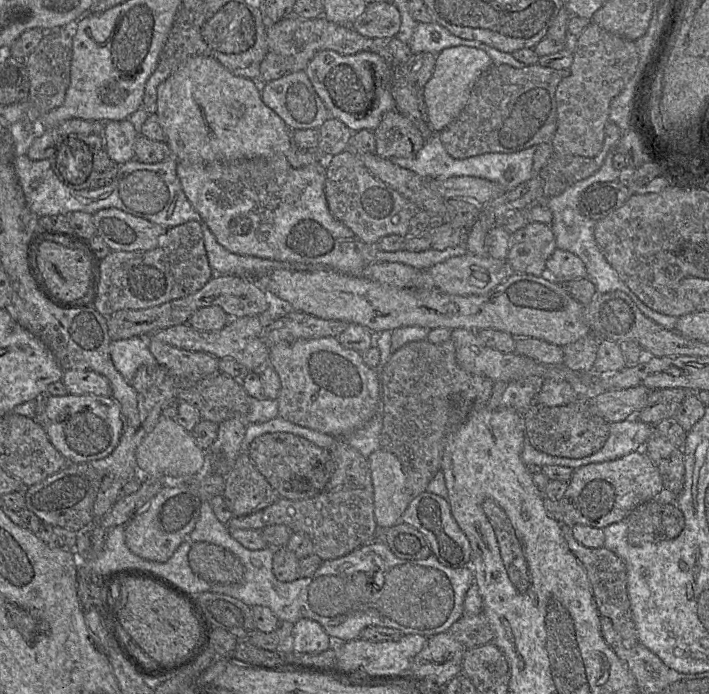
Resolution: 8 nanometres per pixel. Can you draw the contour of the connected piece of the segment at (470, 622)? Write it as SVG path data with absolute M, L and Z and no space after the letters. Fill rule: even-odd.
M483 612L464 614L450 626L448 632L466 649L493 641L493 631Z

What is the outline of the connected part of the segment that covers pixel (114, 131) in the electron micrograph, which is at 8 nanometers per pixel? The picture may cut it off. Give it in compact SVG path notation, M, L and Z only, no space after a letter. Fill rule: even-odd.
M128 120L107 121L102 130L105 149L118 165L134 158L134 144L138 133Z

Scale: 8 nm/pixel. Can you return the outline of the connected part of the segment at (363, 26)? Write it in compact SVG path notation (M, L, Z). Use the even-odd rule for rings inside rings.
M374 2L350 25L368 38L391 39L401 26L399 10L391 2Z

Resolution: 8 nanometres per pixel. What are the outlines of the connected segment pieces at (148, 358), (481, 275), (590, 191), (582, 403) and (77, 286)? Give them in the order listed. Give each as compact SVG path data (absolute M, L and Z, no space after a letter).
M145 337L111 341L109 353L115 369L129 383L142 365L153 367L155 371L158 366L149 351L148 341Z
M470 253L451 257L425 270L432 279L432 288L450 295L482 295L504 282L512 273L506 260L491 256L476 256Z
M617 180L598 182L585 189L579 199L579 211L587 218L600 221L622 207L630 198L630 190Z
M579 396L565 406L548 407L535 402L523 415L526 440L536 450L561 458L580 459L598 452L610 434L610 423L589 412L589 400Z
M50 240L42 242L37 251L36 264L50 292L63 300L82 298L94 282L94 262L88 251L78 244L66 247Z

